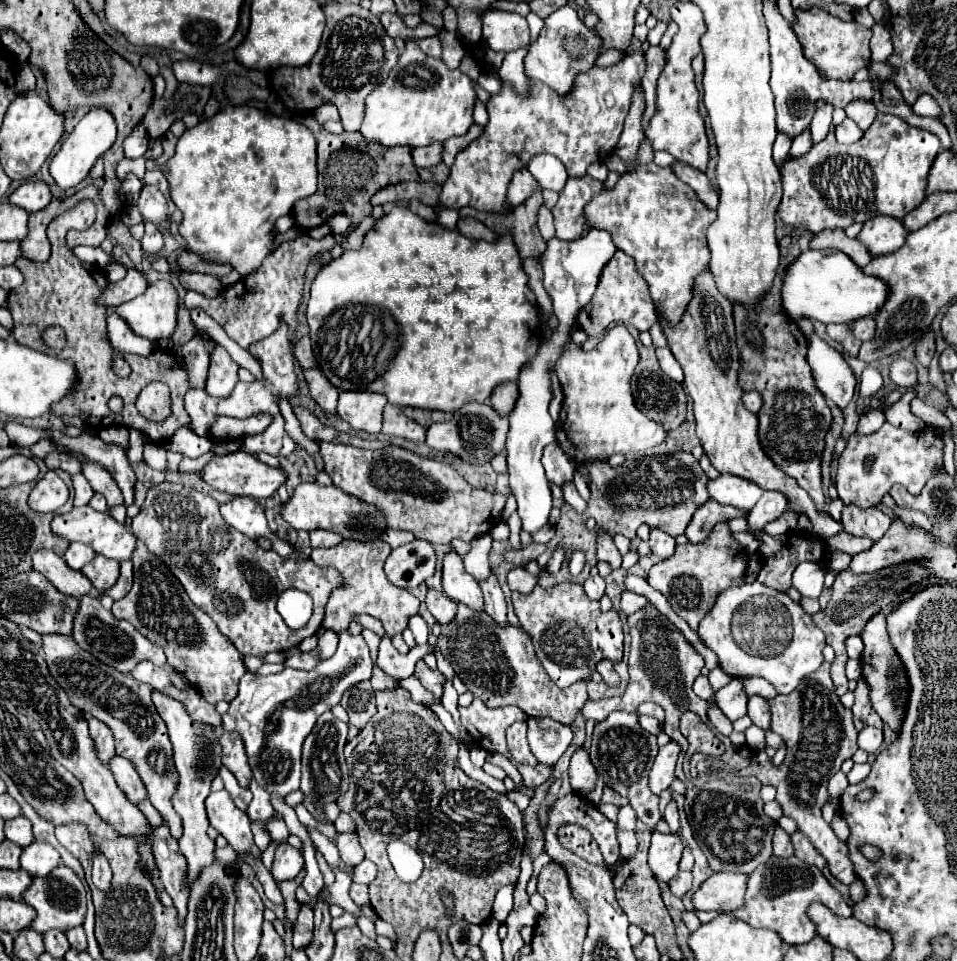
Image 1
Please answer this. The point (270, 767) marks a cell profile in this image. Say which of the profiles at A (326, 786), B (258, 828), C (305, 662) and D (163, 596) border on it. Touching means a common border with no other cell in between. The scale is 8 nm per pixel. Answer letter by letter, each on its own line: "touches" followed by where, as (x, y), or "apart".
A: touches (303, 744)
B: touches (260, 785)
C: touches (303, 669)
D: touches (238, 686)

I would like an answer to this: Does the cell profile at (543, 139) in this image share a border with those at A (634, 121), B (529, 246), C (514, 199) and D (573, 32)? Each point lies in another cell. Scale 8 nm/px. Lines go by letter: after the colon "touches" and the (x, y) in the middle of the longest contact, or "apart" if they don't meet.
A: touches (626, 115)
B: touches (486, 212)
C: touches (509, 184)
D: touches (555, 89)

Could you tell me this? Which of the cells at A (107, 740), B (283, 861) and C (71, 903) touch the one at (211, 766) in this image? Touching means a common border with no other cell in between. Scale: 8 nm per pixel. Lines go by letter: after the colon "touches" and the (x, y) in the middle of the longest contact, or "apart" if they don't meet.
A: apart
B: apart
C: apart

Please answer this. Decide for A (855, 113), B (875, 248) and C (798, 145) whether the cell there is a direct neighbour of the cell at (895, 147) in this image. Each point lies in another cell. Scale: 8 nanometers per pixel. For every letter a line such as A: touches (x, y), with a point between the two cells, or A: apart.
A: touches (871, 122)
B: touches (883, 216)
C: touches (800, 155)

